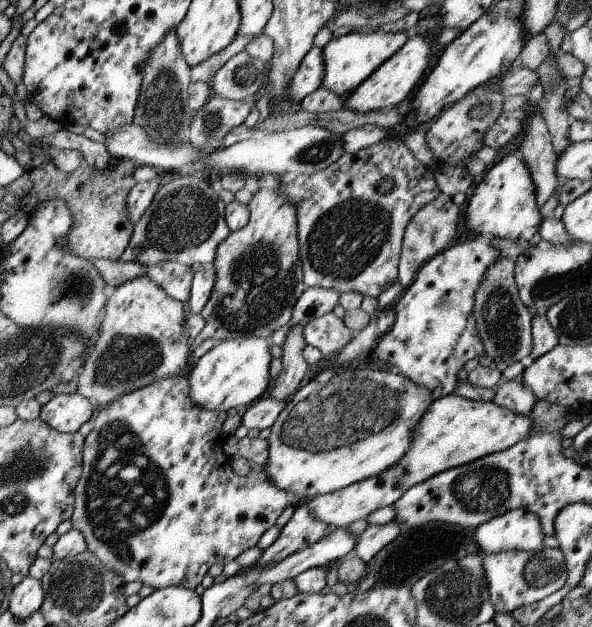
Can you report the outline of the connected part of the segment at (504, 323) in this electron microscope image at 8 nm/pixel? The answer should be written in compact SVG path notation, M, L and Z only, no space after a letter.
M499 256L487 267L477 290L474 291L472 306L474 328L481 339L483 354L492 358L493 363L502 360L506 365L513 362L527 362L532 350L530 320L533 312L518 297L514 283L514 261Z

